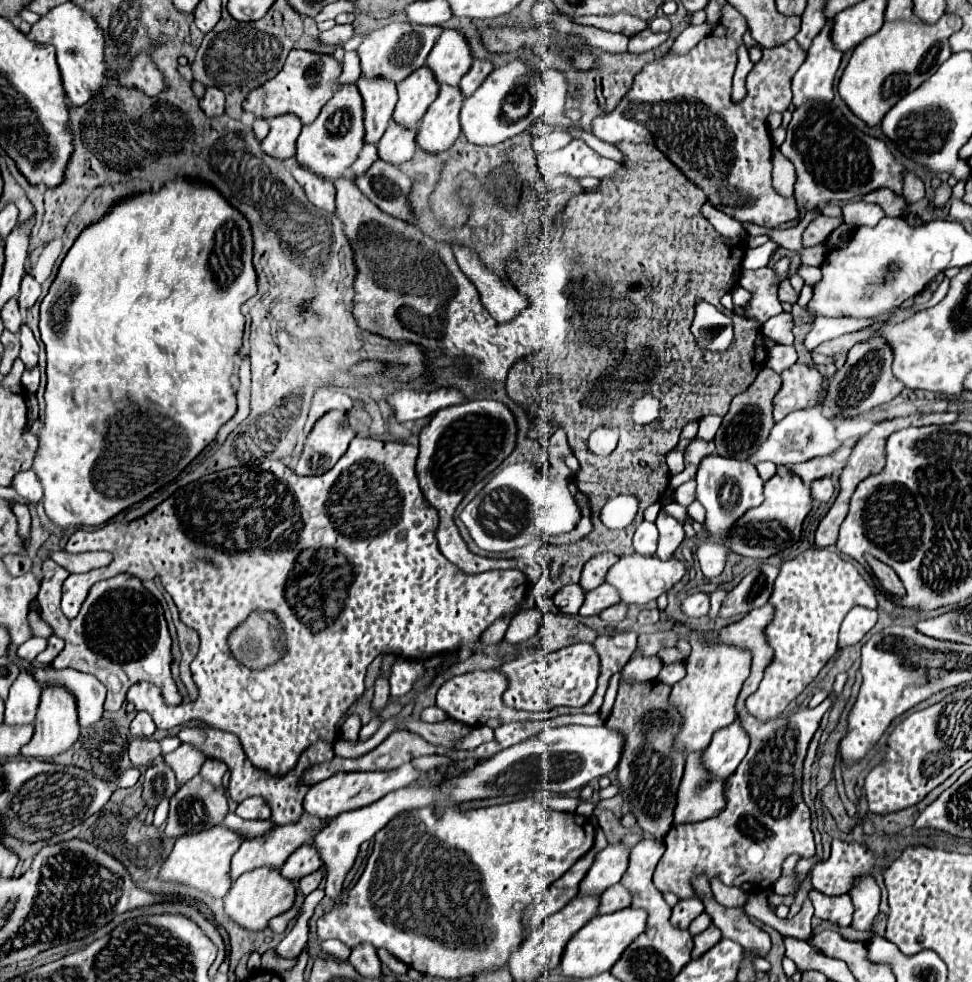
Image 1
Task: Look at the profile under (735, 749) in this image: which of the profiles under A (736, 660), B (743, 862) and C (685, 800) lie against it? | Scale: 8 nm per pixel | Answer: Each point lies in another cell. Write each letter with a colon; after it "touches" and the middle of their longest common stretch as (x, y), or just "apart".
A: touches (715, 733)
B: touches (747, 749)
C: touches (708, 771)

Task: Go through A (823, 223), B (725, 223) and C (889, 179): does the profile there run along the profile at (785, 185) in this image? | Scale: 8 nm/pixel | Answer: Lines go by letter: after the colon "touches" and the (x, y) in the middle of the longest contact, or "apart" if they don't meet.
A: apart
B: apart
C: touches (793, 166)

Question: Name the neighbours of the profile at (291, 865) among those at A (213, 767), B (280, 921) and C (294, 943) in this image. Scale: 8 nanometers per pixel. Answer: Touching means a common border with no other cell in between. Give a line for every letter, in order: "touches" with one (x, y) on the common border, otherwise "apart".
A: apart
B: apart
C: apart

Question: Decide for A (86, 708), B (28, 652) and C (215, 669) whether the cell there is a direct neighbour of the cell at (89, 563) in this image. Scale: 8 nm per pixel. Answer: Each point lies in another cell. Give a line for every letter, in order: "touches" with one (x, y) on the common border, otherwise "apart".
A: apart
B: apart
C: touches (89, 551)

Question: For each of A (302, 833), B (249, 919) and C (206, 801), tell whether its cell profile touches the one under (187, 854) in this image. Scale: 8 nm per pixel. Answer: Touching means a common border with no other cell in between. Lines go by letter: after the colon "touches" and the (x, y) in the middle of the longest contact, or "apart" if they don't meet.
A: touches (230, 862)
B: touches (227, 891)
C: touches (199, 831)

